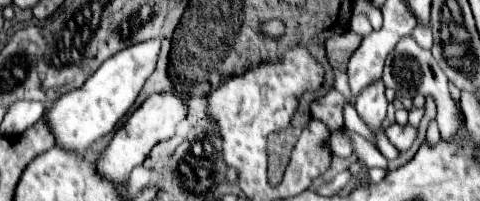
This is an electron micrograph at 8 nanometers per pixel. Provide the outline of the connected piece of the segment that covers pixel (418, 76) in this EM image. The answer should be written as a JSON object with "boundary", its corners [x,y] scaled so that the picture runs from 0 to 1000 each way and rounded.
{"boundary":[[[844,184],[844,204],[835,204],[827,224],[827,244],[819,244],[802,303],[802,353],[798,353],[798,403],[806,433],[815,433],[819,453],[827,453],[840,483],[865,483],[865,473],[885,473],[885,483],[906,483],[910,532],[915,532],[915,582],[910,582],[910,622],[915,622],[915,662],[923,701],[940,701],[940,672],[948,662],[948,642],[956,632],[956,582],[952,582],[952,532],[935,473],[931,443],[931,383],[923,383],[923,353],[915,343],[915,323],[906,323],[906,294],[898,284],[898,254],[873,234],[865,214],[860,184]]]}

